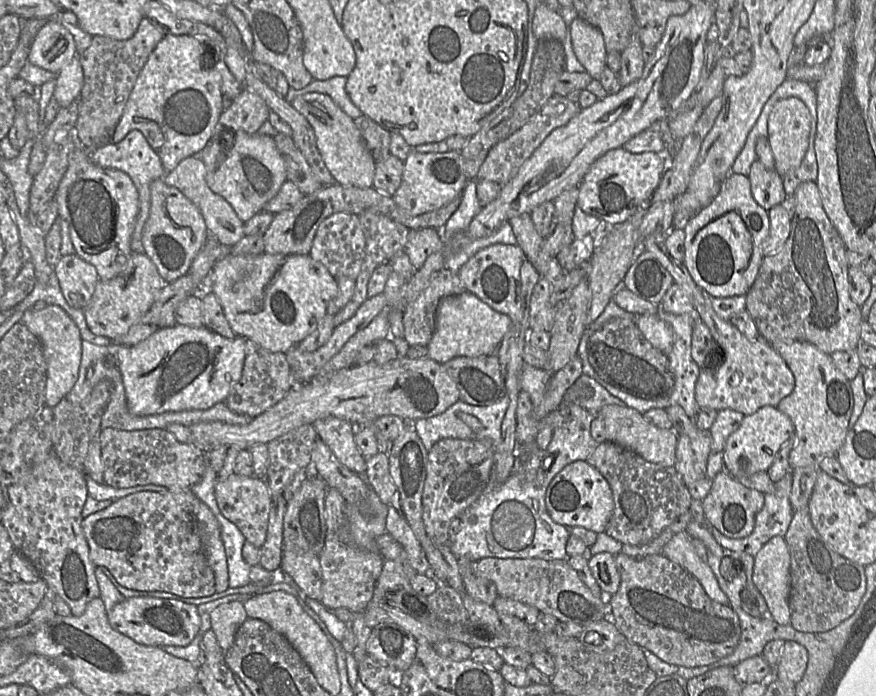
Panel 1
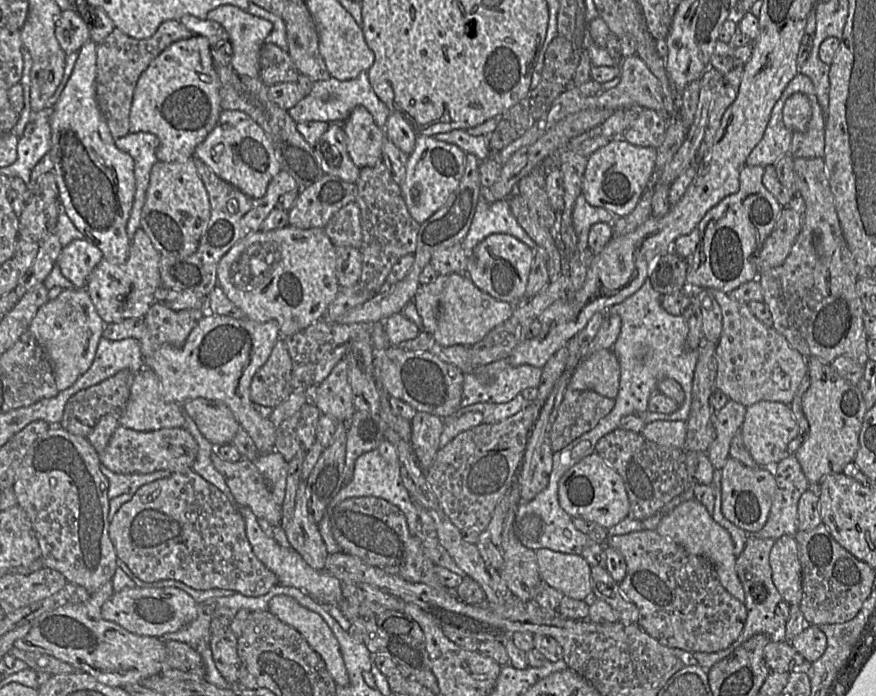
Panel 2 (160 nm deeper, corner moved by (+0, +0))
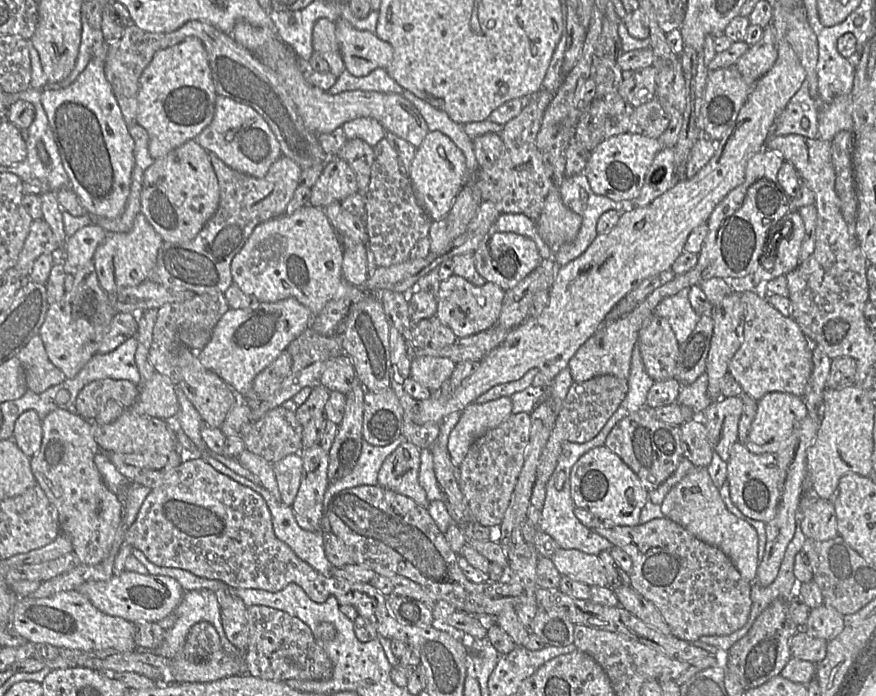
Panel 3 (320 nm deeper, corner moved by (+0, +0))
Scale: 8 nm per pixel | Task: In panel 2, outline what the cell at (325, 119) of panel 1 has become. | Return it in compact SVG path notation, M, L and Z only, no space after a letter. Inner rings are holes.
M355 107L344 121L342 129L347 138L347 152L358 168L373 167L382 161L386 134L374 123L364 107Z

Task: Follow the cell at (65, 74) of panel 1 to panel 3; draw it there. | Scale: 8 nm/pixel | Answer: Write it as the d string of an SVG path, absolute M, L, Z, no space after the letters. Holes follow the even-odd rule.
M92 57L77 79L66 88L43 89L41 103L69 178L70 189L86 214L93 218L117 218L130 193L134 141L106 79L103 60Z

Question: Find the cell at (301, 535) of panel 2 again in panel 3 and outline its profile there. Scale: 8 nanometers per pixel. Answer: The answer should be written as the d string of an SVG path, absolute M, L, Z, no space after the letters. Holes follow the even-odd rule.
M317 444L303 449L300 457L303 460L301 483L291 507L295 520L302 529L317 531L321 529L323 501L329 487L329 452Z

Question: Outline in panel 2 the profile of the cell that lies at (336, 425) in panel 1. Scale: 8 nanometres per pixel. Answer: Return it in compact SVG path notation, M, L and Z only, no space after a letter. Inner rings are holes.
M340 360L315 389L314 403L321 414L338 422L349 423L355 413L353 392L348 378L348 365Z

